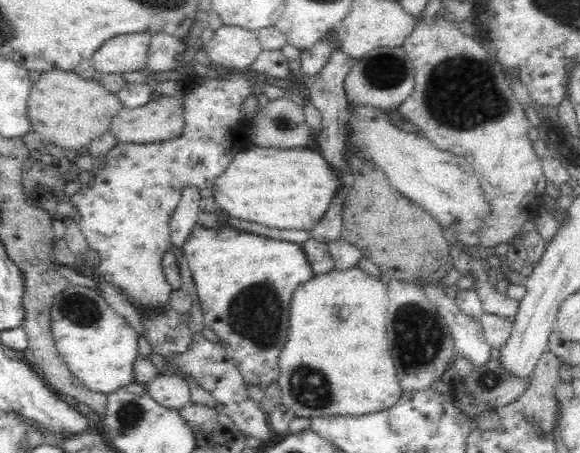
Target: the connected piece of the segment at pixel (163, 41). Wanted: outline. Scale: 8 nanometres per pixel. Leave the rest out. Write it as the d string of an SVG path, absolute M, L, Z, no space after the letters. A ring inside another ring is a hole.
M157 32L150 42L148 58L144 67L151 72L167 72L184 64L177 64L177 56L185 52L184 40Z

